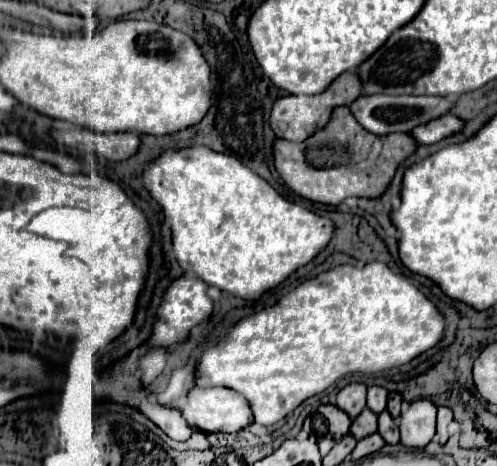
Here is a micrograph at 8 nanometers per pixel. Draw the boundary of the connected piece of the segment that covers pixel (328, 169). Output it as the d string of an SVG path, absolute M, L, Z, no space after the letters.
M333 108L327 126L317 130L305 142L277 140L273 144L273 164L281 180L295 194L321 204L341 204L349 196L377 198L391 182L395 168L415 150L415 140L409 134L373 136L371 158L371 132L367 132L351 116L349 108Z

